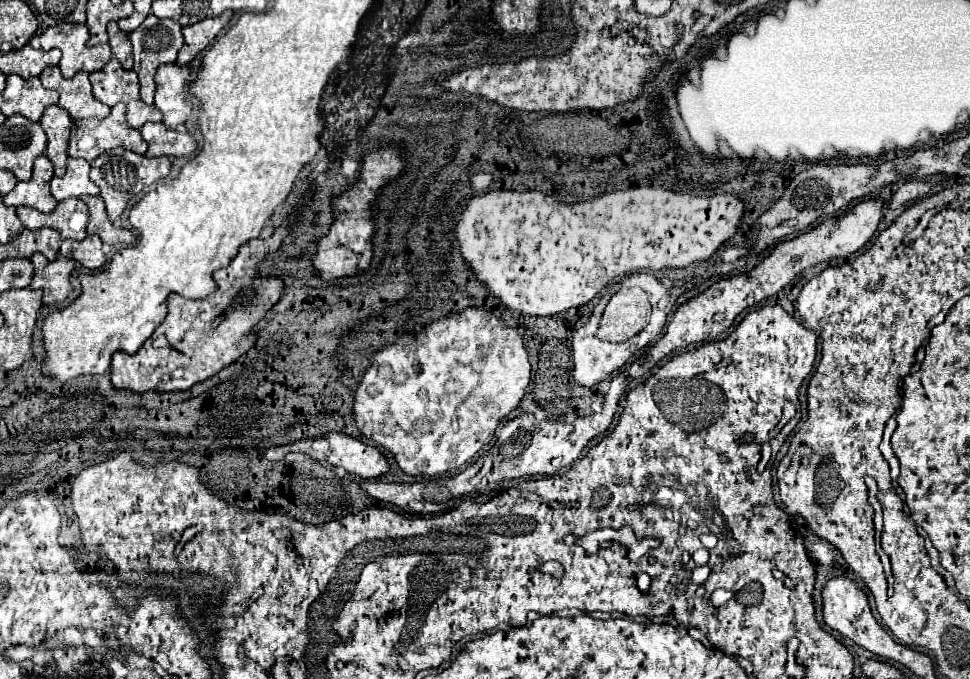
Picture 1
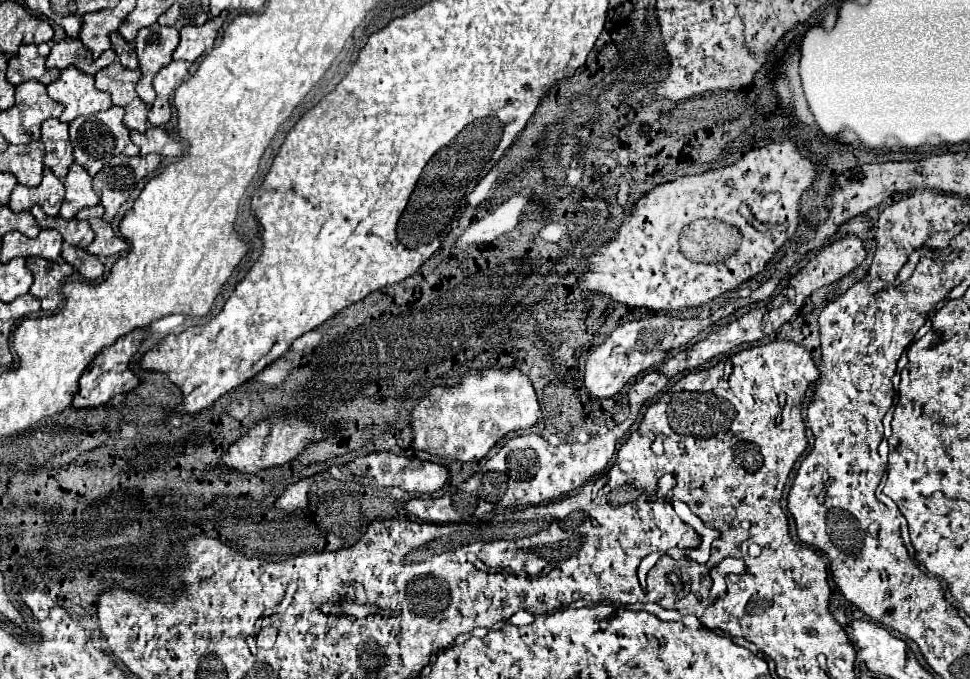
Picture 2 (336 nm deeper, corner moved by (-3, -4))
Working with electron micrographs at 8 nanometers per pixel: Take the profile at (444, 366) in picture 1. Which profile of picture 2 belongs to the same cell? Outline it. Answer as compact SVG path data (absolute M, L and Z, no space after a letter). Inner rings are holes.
M481 368L453 388L439 386L431 392L433 396L413 408L413 448L435 456L451 456L461 462L479 460L509 432L531 428L539 420L539 402L531 380L517 368Z

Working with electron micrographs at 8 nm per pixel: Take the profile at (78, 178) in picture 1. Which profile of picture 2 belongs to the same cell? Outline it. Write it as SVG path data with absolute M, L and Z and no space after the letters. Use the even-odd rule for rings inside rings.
M73 162L73 166L69 168L69 174L65 176L65 188L67 188L67 194L59 214L67 220L75 218L79 210L99 204L99 196L91 186L91 176L77 162Z

